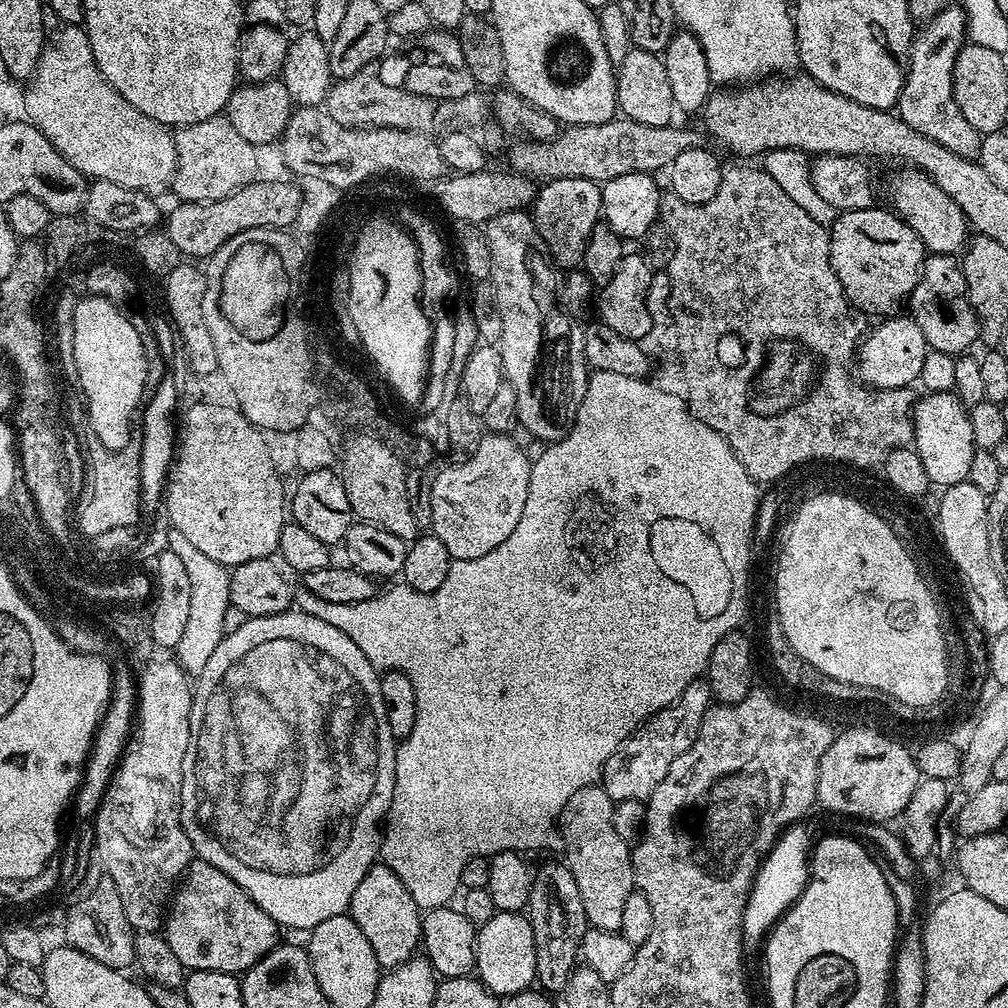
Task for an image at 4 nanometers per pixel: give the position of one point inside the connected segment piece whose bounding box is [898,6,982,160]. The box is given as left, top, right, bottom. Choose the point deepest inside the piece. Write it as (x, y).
(926, 103)

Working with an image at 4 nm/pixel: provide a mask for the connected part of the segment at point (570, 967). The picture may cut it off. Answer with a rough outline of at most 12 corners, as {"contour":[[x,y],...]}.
{"contour":[[567,864],[535,869],[535,983],[563,993],[590,927]]}

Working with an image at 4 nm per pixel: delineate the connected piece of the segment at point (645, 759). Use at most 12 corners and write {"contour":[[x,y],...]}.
{"contour":[[690,682],[610,754],[602,786],[647,801],[713,703]]}

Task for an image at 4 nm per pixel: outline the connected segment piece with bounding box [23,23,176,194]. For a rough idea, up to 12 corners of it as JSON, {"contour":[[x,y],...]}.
{"contour":[[68,24],[23,89],[85,178],[156,194],[173,133],[98,70]]}

